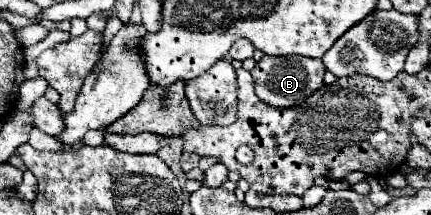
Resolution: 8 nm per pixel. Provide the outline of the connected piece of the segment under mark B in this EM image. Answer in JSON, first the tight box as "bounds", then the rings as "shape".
{"bounds":[251,55,325,109],"shape":[[[263,55],[263,59],[255,65],[251,75],[255,81],[255,93],[263,103],[277,109],[287,109],[287,107],[297,107],[305,103],[305,99],[311,97],[323,85],[325,67],[320,58],[299,55],[287,55],[287,57]]]}

